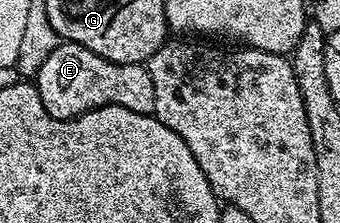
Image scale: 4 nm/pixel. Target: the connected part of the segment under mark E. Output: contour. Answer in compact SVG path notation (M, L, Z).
M65 41L47 56L35 76L35 84L39 91L39 99L43 99L43 107L47 107L47 115L60 121L72 121L79 114L89 109L98 109L104 105L127 107L127 111L152 114L155 107L155 83L151 83L151 75L145 65L131 63L115 63L111 59L103 59L95 55L95 51L87 51L87 47L76 45L74 41Z

